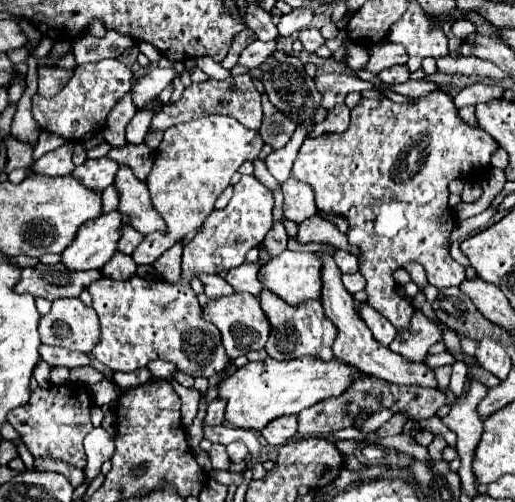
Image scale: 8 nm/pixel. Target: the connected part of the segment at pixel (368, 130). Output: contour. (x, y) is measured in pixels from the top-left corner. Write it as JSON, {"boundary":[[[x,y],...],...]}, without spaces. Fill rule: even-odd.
{"boundary":[[[436,89],[436,91],[432,91],[430,95],[426,95],[426,97],[420,97],[416,103],[412,103],[412,105],[398,105],[398,103],[394,103],[394,101],[390,101],[390,99],[382,99],[382,101],[376,101],[376,99],[362,99],[354,109],[352,109],[352,123],[350,123],[350,127],[348,127],[348,131],[344,131],[344,133],[324,133],[324,135],[320,135],[320,137],[306,137],[304,139],[304,143],[302,143],[302,147],[300,147],[300,151],[298,151],[298,157],[296,157],[296,161],[294,161],[294,167],[292,167],[292,177],[296,177],[298,181],[304,181],[304,183],[308,183],[308,185],[312,185],[312,189],[316,191],[316,205],[318,205],[318,209],[320,211],[324,211],[324,213],[336,213],[338,217],[344,217],[346,221],[348,221],[348,233],[346,233],[346,237],[348,237],[348,243],[350,245],[354,245],[354,247],[358,247],[358,261],[360,261],[360,273],[364,275],[364,279],[366,279],[366,295],[368,295],[368,305],[370,307],[374,307],[378,313],[382,313],[394,327],[396,327],[396,331],[402,331],[402,329],[408,329],[408,325],[410,325],[410,319],[412,319],[412,315],[414,315],[414,307],[412,307],[412,303],[406,299],[406,297],[402,297],[402,295],[398,295],[396,293],[396,281],[394,281],[394,271],[396,269],[400,269],[400,267],[404,267],[404,265],[408,265],[408,263],[418,262],[420,265],[424,265],[424,269],[426,271],[427,279],[430,284],[438,288],[439,290],[446,287],[452,286],[460,286],[460,283],[466,279],[466,275],[464,275],[464,267],[460,265],[460,263],[456,263],[452,257],[450,257],[450,253],[448,253],[448,237],[450,237],[450,233],[452,233],[452,229],[454,229],[454,225],[456,225],[456,219],[454,219],[454,211],[450,209],[450,205],[448,205],[448,183],[452,181],[452,179],[468,179],[468,175],[472,175],[472,177],[476,177],[478,175],[478,171],[480,171],[480,175],[486,175],[488,171],[490,171],[490,167],[492,167],[492,163],[490,163],[490,159],[492,159],[492,153],[496,153],[498,151],[498,143],[496,143],[496,139],[492,139],[482,127],[470,127],[468,123],[464,123],[460,117],[458,117],[458,109],[454,107],[454,103],[452,103],[452,97],[450,95],[446,95],[444,91],[440,91],[440,89]]]}

